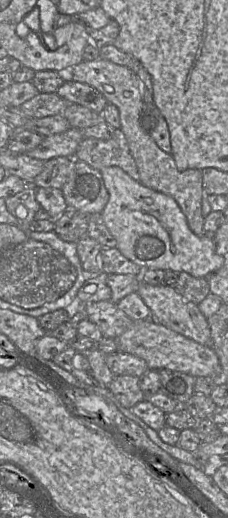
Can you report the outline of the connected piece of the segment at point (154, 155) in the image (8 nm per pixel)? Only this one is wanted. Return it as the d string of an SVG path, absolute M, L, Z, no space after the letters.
M97 59L94 61L83 60L66 75L72 81L95 88L109 104L117 107L121 122L120 129L125 135L131 155L136 163L140 175L139 181L152 190L172 197L185 215L191 231L198 236L207 235L204 230L205 217L202 214L202 200L205 194L202 171L200 169L179 171L172 155L161 150L150 134L143 129L141 125L141 113L144 105L143 83L136 73L125 66Z

